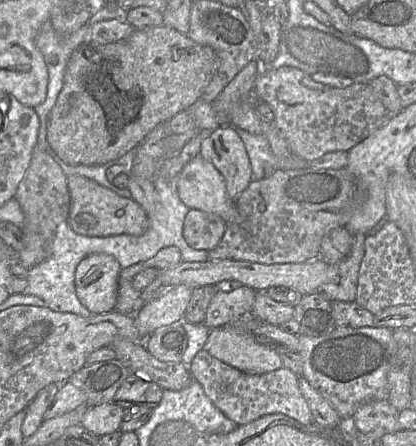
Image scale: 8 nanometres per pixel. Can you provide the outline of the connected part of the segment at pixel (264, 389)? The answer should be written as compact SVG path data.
M201 350L190 363L189 373L191 377L202 386L205 395L210 399L213 405L238 426L248 424L260 417L271 414L283 414L304 425L313 423L313 416L309 406L299 389L299 377L289 369L282 367L266 374L249 375L225 364L211 356L208 352Z

